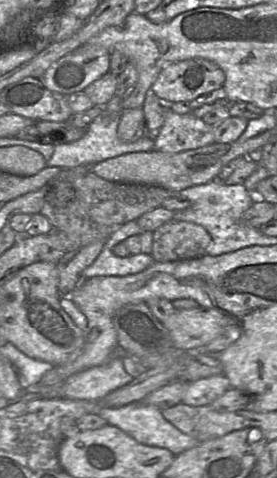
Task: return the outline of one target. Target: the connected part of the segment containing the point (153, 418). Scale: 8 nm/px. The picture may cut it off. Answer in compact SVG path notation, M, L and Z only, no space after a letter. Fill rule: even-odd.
M143 401L117 408L103 408L99 411L98 415L105 419L108 425L113 425L121 429L139 443L153 447L166 448L175 456L198 447L202 443L176 428L162 415L158 407L144 403Z

